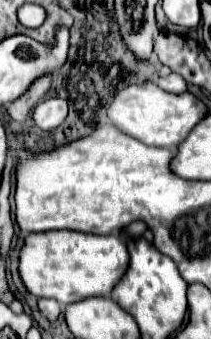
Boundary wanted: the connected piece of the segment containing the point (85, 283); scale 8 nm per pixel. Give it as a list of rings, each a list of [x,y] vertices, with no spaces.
[[[49,230],[27,234],[19,250],[19,276],[29,294],[53,298],[67,306],[91,296],[105,296],[125,274],[129,252],[117,234],[97,236],[73,230]]]

